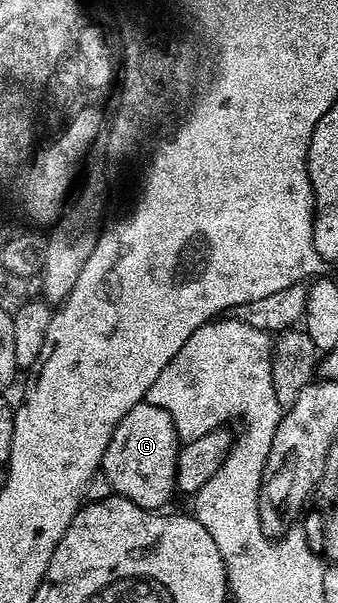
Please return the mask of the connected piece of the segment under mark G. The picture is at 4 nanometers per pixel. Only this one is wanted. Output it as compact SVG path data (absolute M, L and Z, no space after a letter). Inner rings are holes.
M149 401L140 402L115 428L111 436L111 444L107 444L107 452L101 461L100 473L107 476L113 486L113 494L131 500L144 510L160 511L177 490L177 454L179 439L177 429L159 408Z

